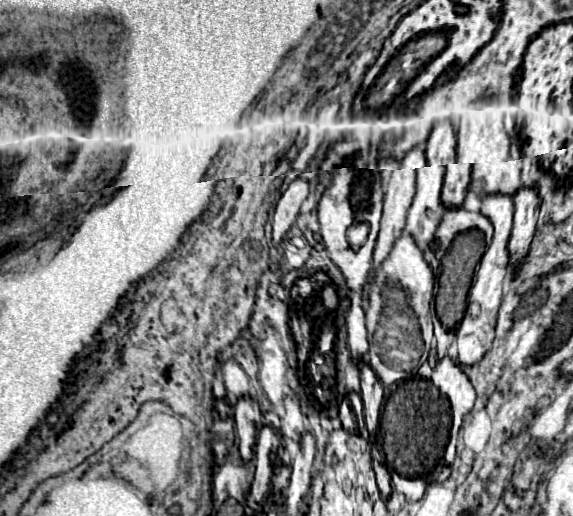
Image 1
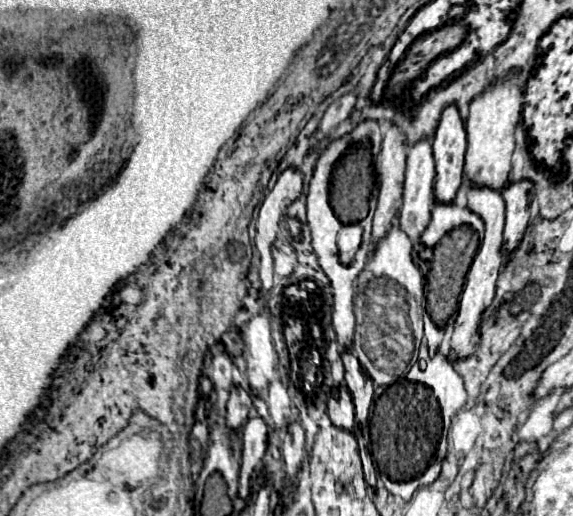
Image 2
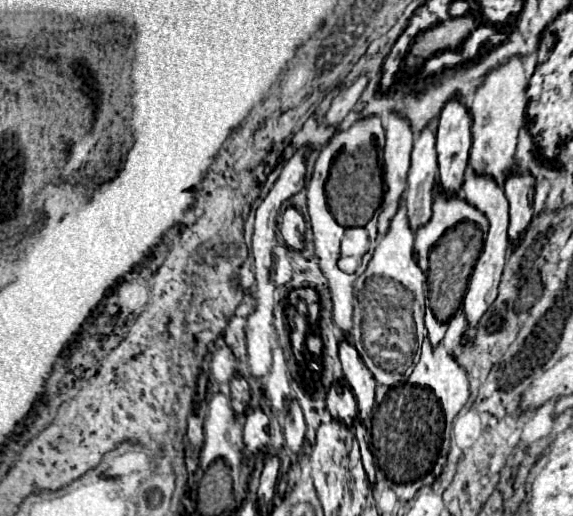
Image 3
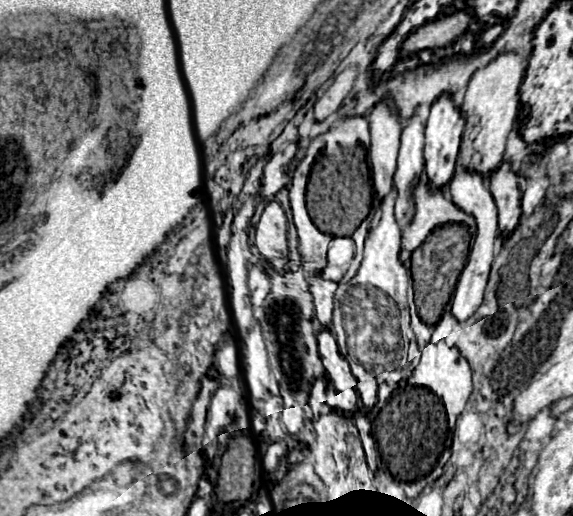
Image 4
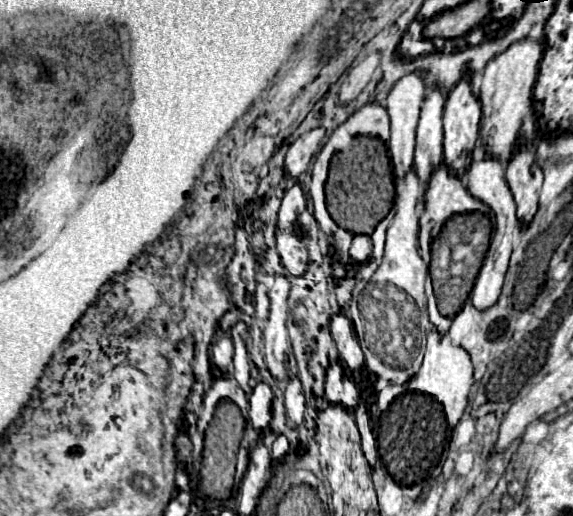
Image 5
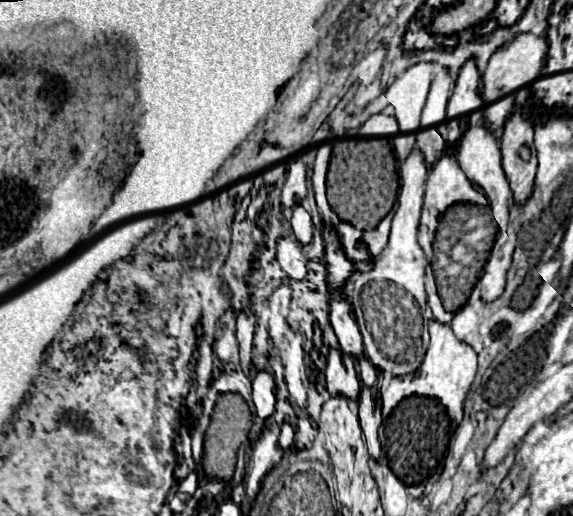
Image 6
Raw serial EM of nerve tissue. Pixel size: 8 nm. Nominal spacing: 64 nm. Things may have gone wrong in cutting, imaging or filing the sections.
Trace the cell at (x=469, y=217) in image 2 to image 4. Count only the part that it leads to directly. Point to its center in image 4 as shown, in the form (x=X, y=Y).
(x=430, y=205)

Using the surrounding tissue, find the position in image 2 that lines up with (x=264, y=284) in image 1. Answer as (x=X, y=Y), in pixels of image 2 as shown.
(x=252, y=285)

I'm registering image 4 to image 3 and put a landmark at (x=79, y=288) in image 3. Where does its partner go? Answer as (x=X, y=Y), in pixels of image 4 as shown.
(x=80, y=290)

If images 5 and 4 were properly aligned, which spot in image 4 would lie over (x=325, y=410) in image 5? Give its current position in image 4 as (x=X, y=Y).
(x=324, y=408)

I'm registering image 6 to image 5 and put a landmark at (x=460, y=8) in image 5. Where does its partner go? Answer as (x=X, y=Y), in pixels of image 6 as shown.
(x=458, y=10)

